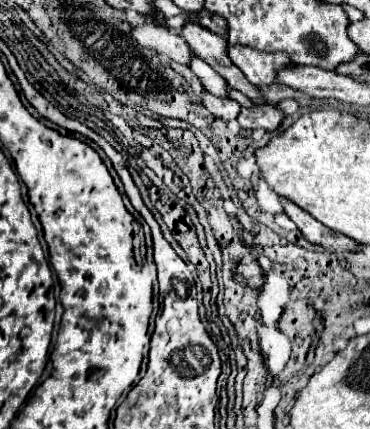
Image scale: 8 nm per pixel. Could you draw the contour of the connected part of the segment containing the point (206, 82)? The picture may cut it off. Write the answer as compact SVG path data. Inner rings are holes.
M192 55L190 69L198 75L198 79L202 81L202 85L210 93L214 93L218 97L226 97L226 81L224 81L224 77L220 77L206 61L202 61L198 55Z

